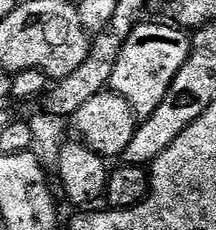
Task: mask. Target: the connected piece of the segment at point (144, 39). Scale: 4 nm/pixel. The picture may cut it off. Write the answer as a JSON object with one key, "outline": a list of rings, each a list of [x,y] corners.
{"outline":[[[168,22],[163,23],[137,24],[130,38],[126,38],[126,46],[122,46],[112,71],[111,91],[126,98],[132,111],[140,118],[154,114],[154,110],[162,106],[162,98],[166,98],[178,70],[182,70],[192,45],[189,33],[185,29]]]}

